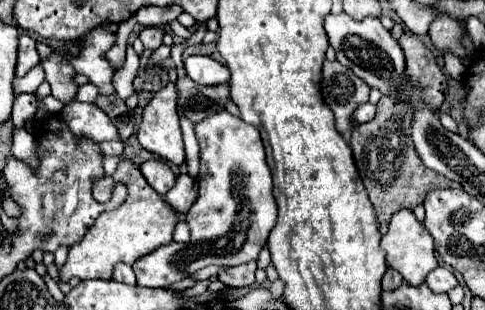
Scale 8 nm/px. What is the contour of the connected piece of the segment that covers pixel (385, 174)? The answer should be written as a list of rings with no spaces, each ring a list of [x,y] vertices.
[[[381,97],[377,103],[377,115],[373,121],[357,125],[351,133],[351,149],[353,149],[353,159],[359,169],[361,181],[369,193],[369,199],[373,203],[375,215],[377,215],[377,227],[379,233],[387,233],[387,225],[391,215],[401,209],[415,209],[419,203],[423,203],[425,195],[433,189],[445,189],[445,187],[459,187],[459,183],[447,181],[447,177],[427,169],[413,145],[411,137],[407,133],[411,123],[411,109],[403,105],[403,101],[391,101],[391,97]]]

